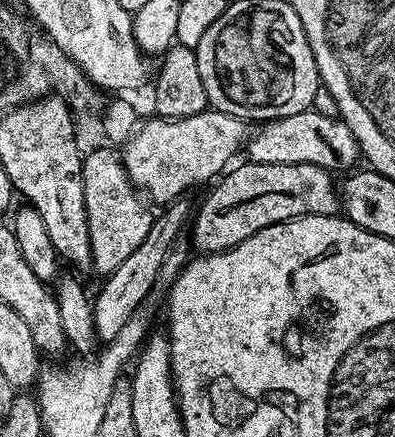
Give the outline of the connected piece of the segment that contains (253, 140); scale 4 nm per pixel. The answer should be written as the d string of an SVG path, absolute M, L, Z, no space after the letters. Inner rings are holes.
M314 109L281 115L264 122L259 132L252 134L249 139L251 147L250 162L276 163L277 165L293 165L308 163L317 169L323 167L351 167L359 159L361 144L351 132L351 126L344 123L342 118L334 115L322 115Z

